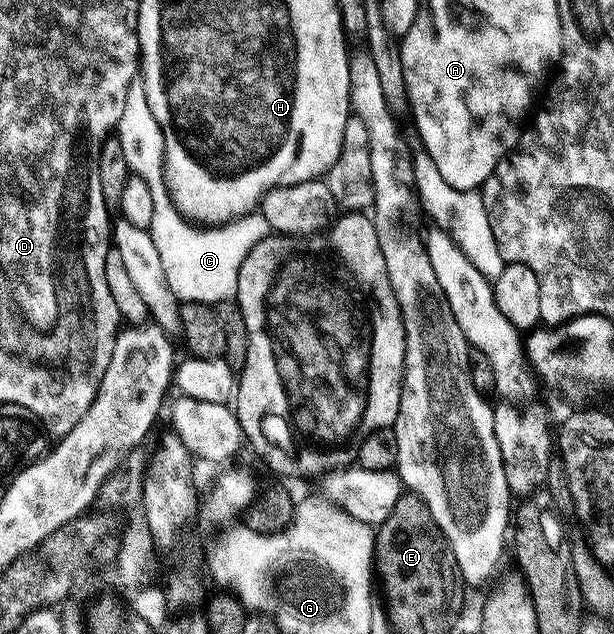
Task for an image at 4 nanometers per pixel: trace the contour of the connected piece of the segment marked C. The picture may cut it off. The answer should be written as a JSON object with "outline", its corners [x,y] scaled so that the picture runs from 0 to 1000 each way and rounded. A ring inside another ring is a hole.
{"outline":[[[217,136],[215,145],[208,148],[205,172],[195,186],[192,216],[199,222],[199,235],[205,240],[205,254],[215,274],[231,279],[231,285],[244,292],[244,304],[251,309],[251,349],[244,363],[280,461],[288,472],[308,478],[350,481],[376,473],[388,456],[388,431],[394,412],[401,412],[401,399],[407,399],[407,393],[414,393],[414,386],[420,386],[420,380],[440,368],[433,345],[420,336],[406,336],[340,361],[301,344],[283,319],[270,281],[267,211],[257,191],[251,191],[251,178],[244,178],[233,136]]]}

